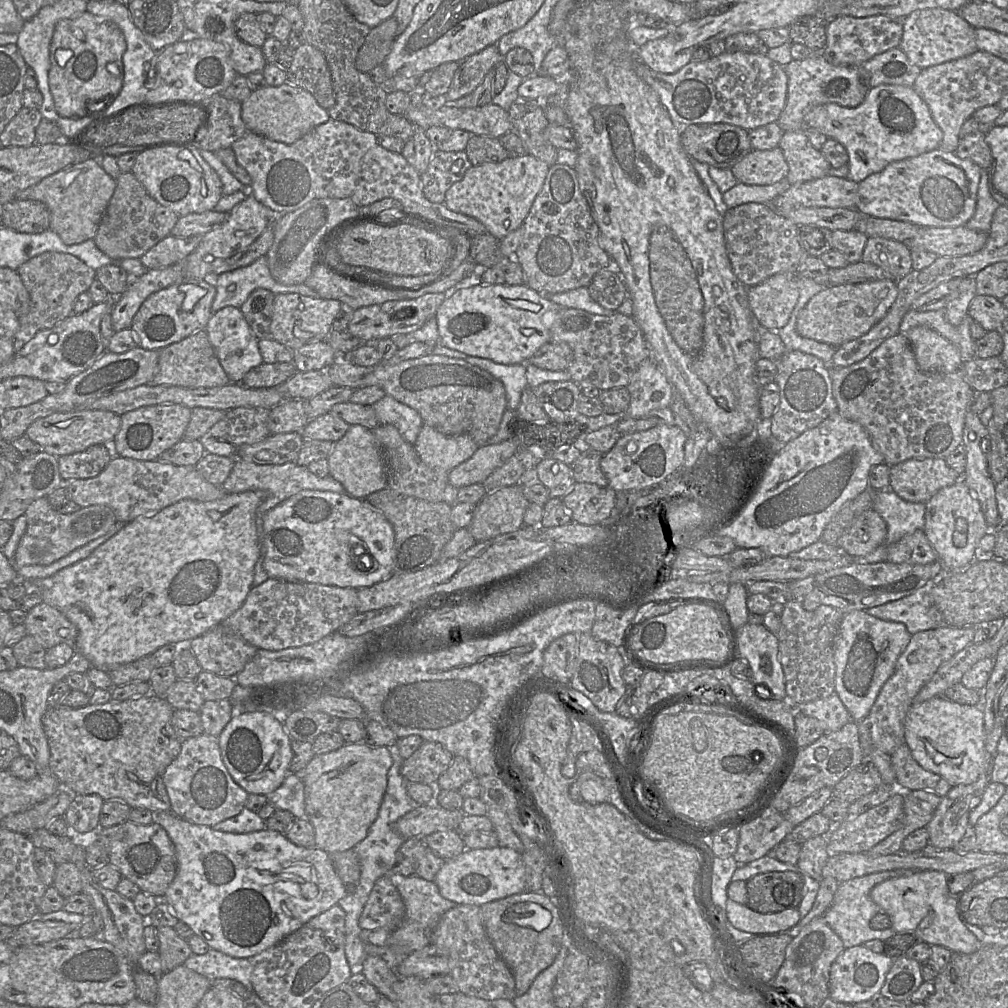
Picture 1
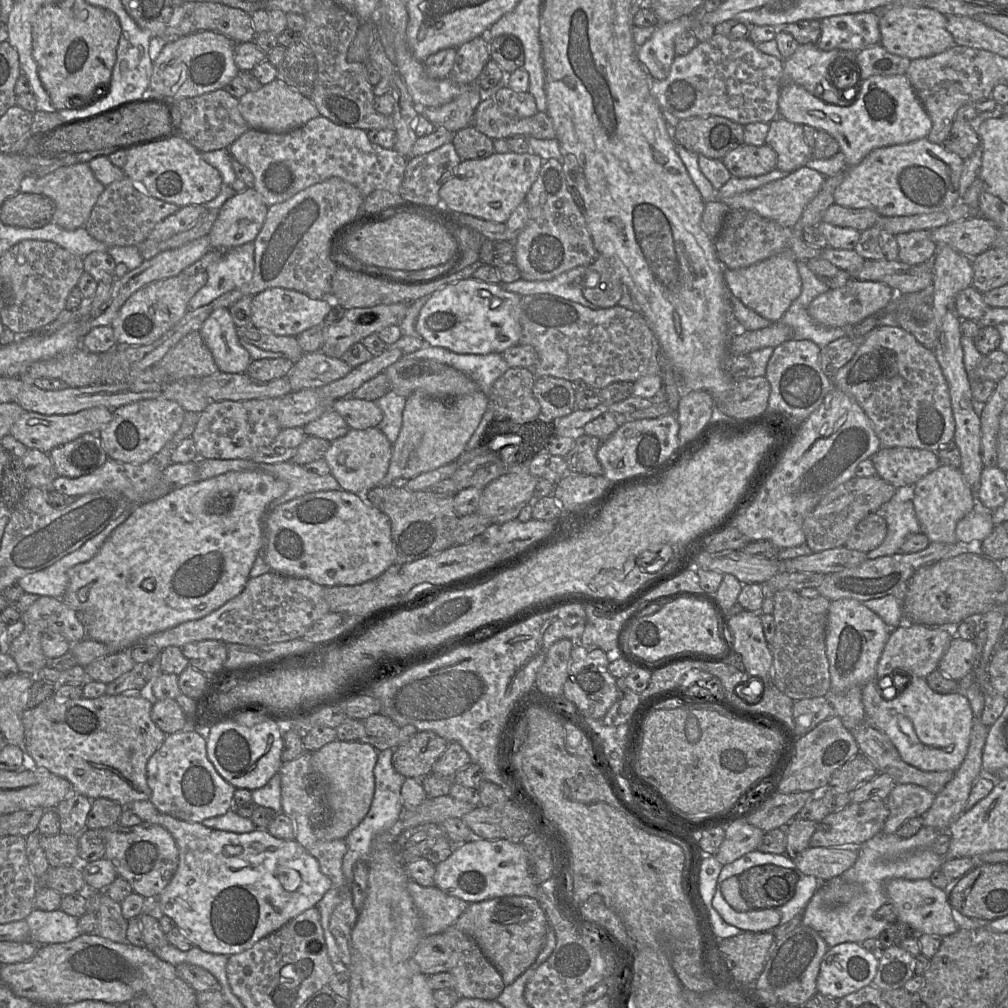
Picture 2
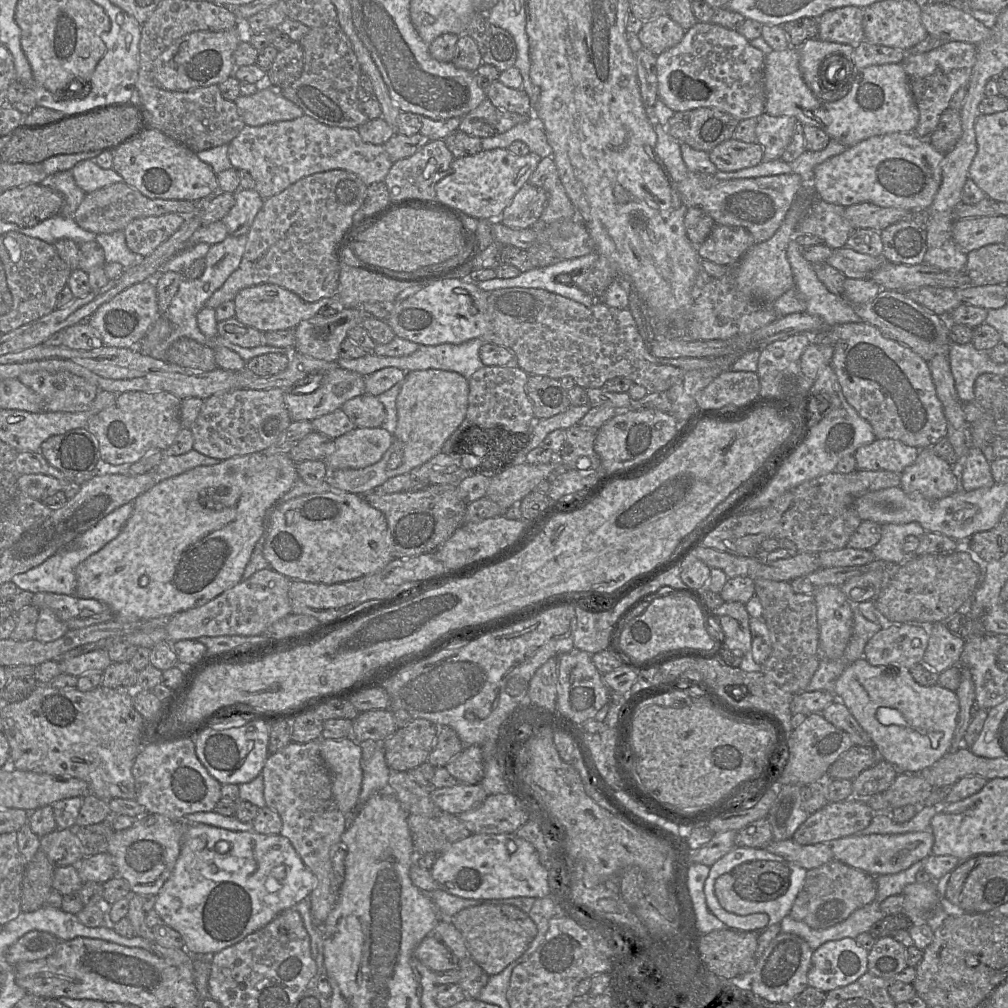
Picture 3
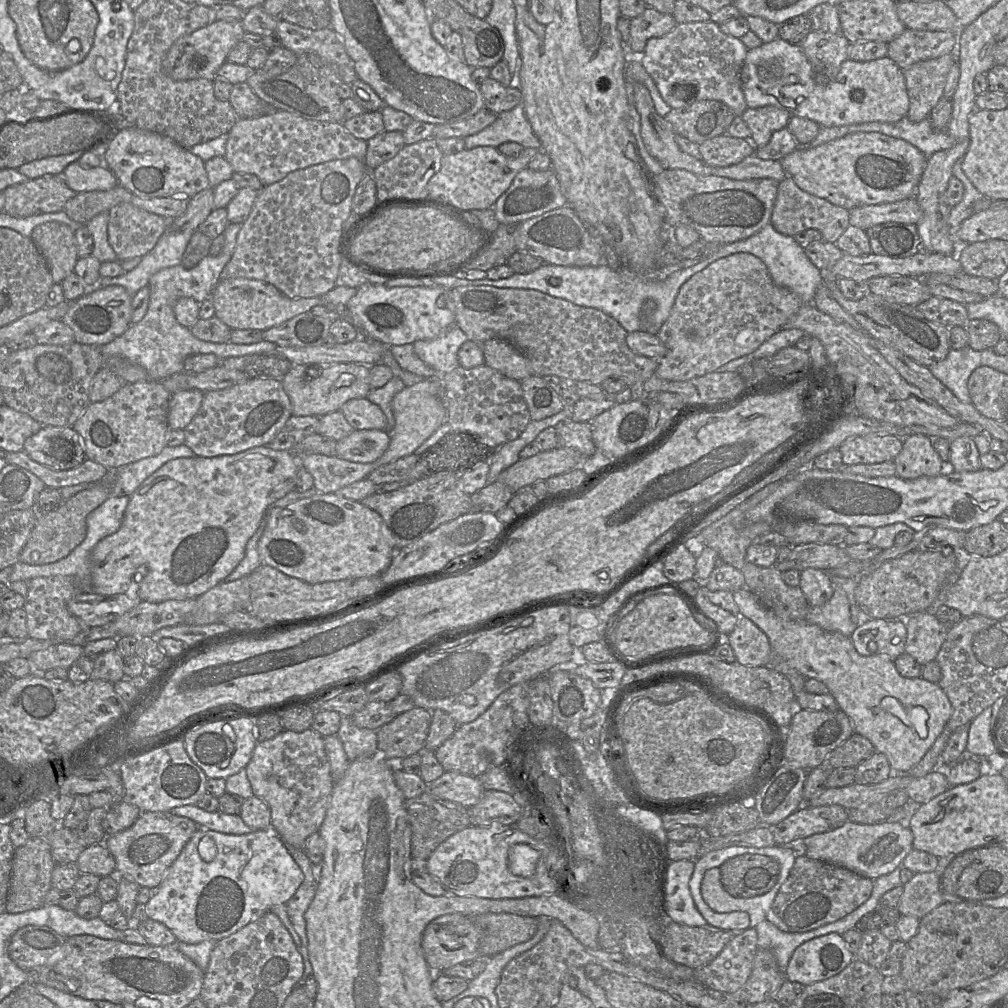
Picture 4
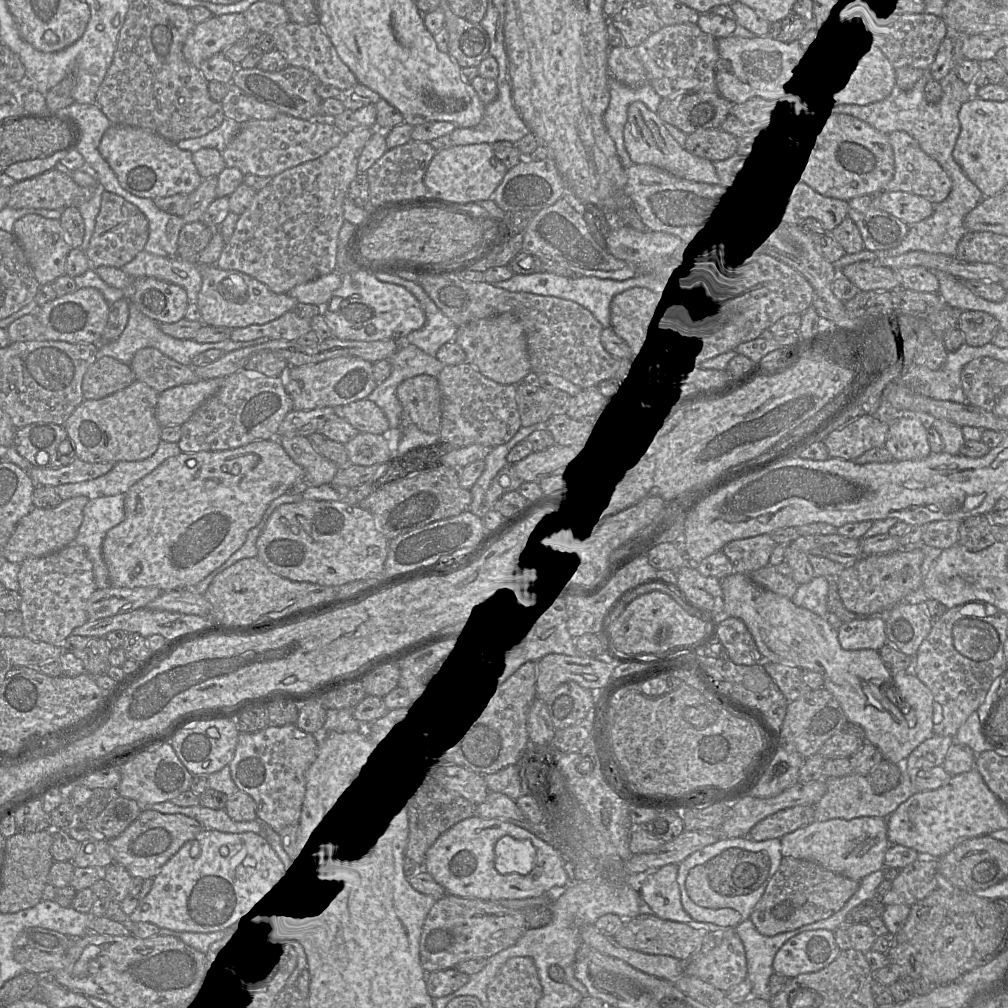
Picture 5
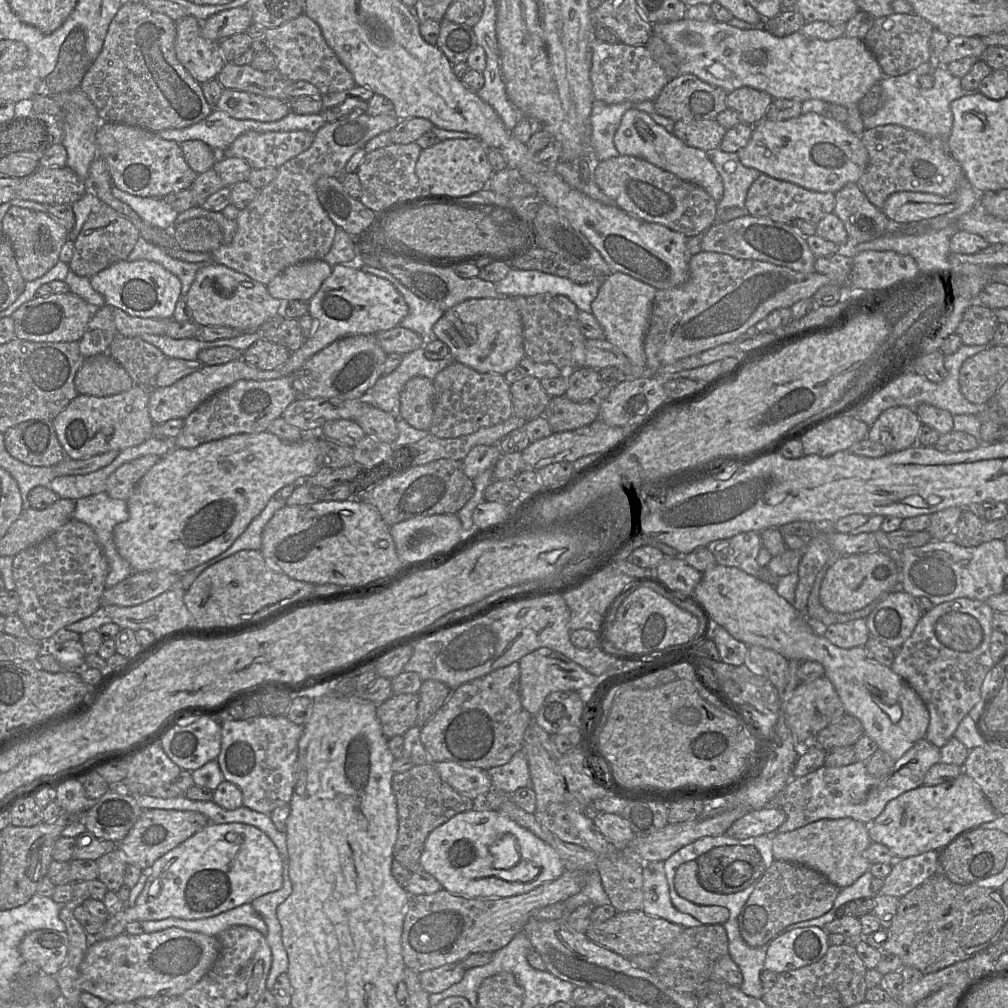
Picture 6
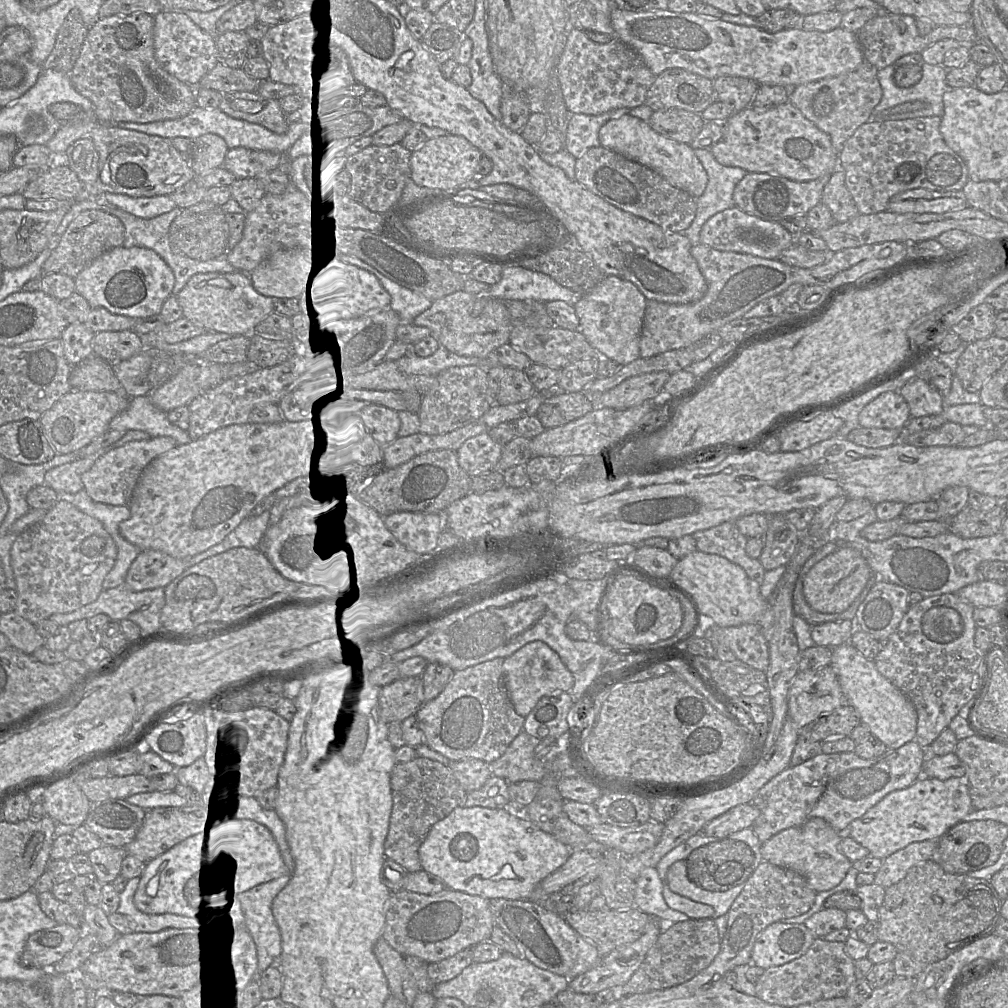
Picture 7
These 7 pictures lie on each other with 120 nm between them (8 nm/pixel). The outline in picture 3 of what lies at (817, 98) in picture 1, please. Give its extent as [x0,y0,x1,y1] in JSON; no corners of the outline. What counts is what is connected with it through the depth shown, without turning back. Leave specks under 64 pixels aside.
[798,38,854,102]

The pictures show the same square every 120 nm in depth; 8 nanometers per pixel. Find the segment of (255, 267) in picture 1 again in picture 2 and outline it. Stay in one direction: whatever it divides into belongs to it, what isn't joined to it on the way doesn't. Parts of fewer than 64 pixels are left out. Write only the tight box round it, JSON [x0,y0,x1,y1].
[189,242,254,310]

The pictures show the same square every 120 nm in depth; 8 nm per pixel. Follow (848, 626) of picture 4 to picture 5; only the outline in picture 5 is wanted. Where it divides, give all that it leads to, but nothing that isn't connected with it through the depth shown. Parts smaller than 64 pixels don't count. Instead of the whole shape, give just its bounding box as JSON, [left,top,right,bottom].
[791,576,844,630]

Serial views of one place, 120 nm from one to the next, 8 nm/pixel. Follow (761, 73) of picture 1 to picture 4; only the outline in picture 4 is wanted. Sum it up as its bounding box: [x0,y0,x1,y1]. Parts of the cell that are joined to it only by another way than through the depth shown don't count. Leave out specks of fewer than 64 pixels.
[638,21,748,115]

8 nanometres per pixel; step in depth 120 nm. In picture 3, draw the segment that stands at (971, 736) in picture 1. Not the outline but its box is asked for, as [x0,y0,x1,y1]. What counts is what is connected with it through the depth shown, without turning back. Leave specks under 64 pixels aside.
[834,657,960,773]

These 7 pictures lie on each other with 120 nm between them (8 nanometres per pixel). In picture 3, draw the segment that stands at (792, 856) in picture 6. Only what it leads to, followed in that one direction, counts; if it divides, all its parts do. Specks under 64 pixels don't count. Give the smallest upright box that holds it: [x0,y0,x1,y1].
[825,831,934,876]

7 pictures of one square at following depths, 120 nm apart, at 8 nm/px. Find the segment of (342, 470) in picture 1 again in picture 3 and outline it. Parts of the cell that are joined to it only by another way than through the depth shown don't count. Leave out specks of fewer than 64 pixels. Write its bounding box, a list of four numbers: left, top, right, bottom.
[325,427,392,469]

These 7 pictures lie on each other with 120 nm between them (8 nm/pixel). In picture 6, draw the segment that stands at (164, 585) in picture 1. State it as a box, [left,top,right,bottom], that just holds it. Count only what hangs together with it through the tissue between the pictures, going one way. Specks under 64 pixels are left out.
[113,431,322,574]

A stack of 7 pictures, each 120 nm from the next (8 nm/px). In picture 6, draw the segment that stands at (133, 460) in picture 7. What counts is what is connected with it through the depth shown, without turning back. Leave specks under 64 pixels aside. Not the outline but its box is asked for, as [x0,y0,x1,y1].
[105,454,160,501]

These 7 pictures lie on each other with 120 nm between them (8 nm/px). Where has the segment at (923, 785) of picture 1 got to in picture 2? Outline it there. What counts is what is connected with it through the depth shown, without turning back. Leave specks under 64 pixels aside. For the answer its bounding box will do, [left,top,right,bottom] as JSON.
[850,714,954,795]

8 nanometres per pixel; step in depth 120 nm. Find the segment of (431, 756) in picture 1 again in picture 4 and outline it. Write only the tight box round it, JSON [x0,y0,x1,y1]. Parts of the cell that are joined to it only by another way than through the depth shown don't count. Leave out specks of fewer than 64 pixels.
[378,707,431,761]

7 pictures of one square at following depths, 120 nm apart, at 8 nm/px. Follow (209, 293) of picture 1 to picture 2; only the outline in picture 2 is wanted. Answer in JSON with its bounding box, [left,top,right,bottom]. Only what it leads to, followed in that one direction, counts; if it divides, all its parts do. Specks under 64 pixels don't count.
[111,271,207,346]

